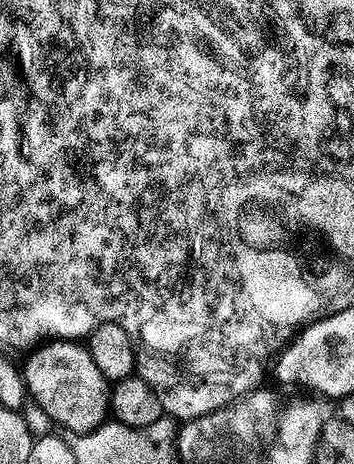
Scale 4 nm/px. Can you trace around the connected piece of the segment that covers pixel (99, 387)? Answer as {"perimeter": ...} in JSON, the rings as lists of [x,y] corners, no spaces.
{"perimeter":[[[52,339],[28,352],[27,362],[22,362],[21,372],[27,385],[27,396],[55,425],[68,429],[68,434],[88,433],[109,417],[111,394],[105,375],[93,363],[93,355],[89,355],[86,344],[75,339]]]}

